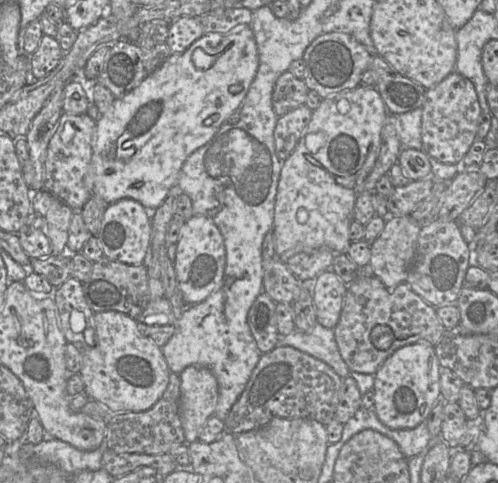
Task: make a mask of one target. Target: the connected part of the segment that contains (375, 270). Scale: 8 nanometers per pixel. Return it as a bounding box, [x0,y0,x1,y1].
[369,215,421,287]

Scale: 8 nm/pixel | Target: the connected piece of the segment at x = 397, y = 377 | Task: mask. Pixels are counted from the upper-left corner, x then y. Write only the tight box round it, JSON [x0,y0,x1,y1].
[374,342,440,429]

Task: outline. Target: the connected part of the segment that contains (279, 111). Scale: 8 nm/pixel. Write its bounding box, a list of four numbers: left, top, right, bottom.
[272,70,309,117]

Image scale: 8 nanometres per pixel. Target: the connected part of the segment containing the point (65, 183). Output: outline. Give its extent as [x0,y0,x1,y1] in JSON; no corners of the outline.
[44,113,96,211]

